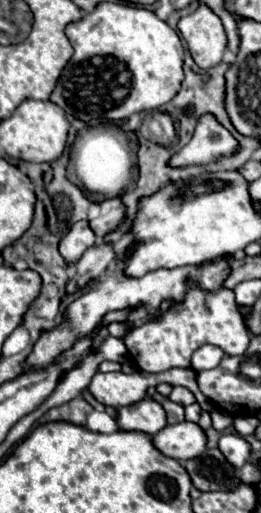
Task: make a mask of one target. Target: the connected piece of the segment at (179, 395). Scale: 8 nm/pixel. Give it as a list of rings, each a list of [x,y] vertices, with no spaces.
[[[174,386],[172,394],[170,394],[170,400],[174,400],[180,406],[188,406],[188,404],[194,404],[196,402],[194,394],[188,388],[182,388],[182,386]]]

